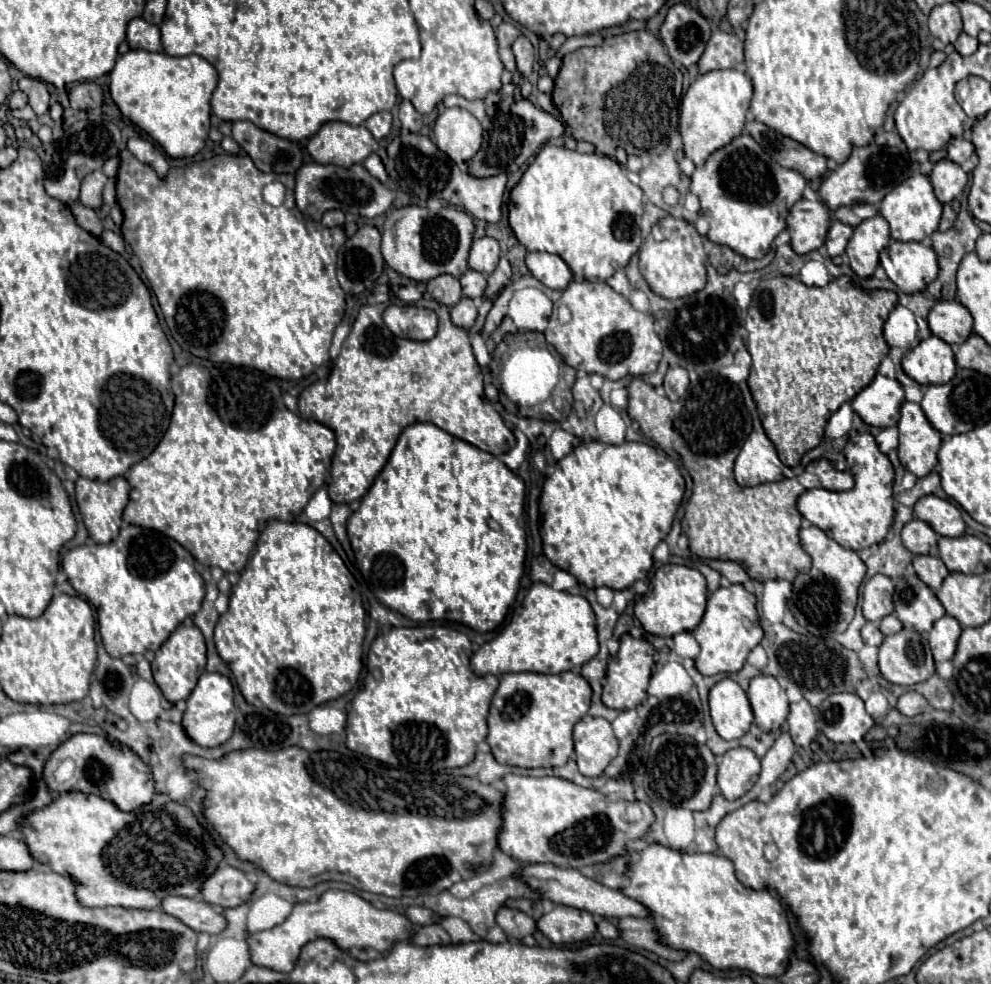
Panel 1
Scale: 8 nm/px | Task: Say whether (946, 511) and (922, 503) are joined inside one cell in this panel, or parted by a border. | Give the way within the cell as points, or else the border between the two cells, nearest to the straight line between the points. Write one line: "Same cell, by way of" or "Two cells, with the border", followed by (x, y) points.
Same cell, by way of (937, 506)

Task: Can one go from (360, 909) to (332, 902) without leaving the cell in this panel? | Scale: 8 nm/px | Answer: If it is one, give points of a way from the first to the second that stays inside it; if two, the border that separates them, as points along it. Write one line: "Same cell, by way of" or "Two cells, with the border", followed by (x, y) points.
Same cell, by way of (346, 909)

